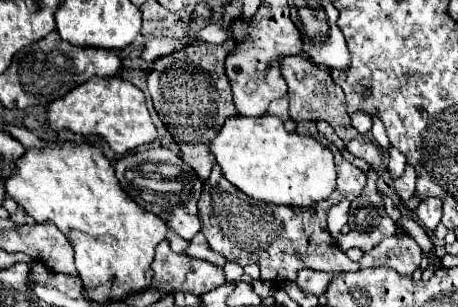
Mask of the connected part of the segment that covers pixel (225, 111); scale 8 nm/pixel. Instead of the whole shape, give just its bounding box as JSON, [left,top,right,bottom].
[147,38,237,180]

